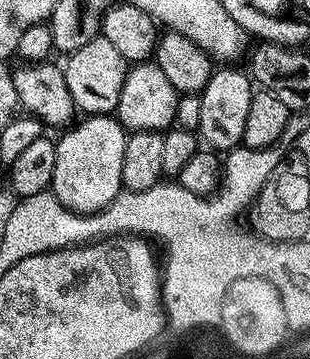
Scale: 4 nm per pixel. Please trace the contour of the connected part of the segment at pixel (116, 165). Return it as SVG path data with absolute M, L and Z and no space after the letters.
M115 114L81 118L61 135L64 136L55 140L54 177L50 190L66 209L80 215L93 215L113 203L124 187L122 153L126 153L128 135Z

